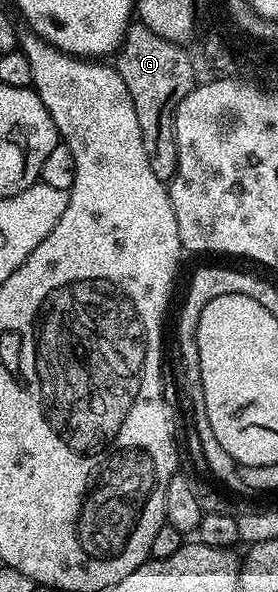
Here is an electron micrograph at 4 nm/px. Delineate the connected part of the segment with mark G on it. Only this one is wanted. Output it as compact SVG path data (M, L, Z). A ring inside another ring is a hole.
M133 22L115 53L117 73L127 86L127 94L131 94L135 118L139 118L139 130L143 134L143 150L147 154L147 162L151 162L151 170L155 170L159 179L166 182L173 179L177 169L173 115L179 102L187 98L189 83L195 77L189 70L194 61L185 51L182 45L155 34L147 25Z

